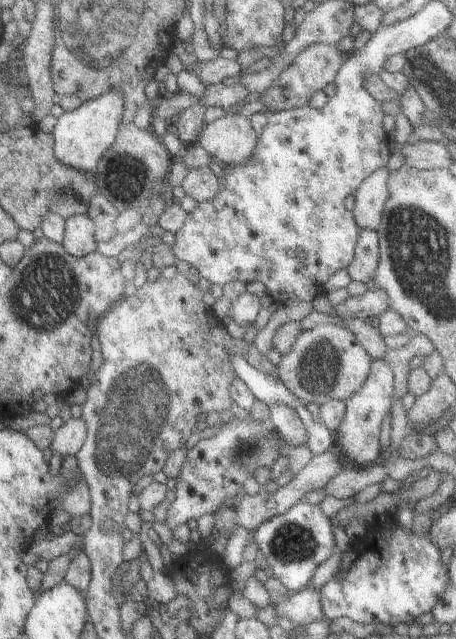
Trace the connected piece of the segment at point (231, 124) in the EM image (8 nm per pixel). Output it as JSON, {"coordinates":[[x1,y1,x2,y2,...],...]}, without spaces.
{"coordinates":[[225,113,224,116,204,123,196,142,205,150,213,160,225,164,243,164,255,150,257,142,256,132,251,128,248,117,241,114]]}

